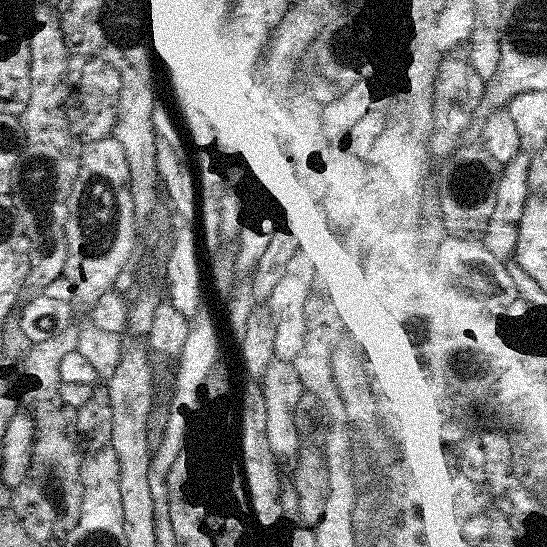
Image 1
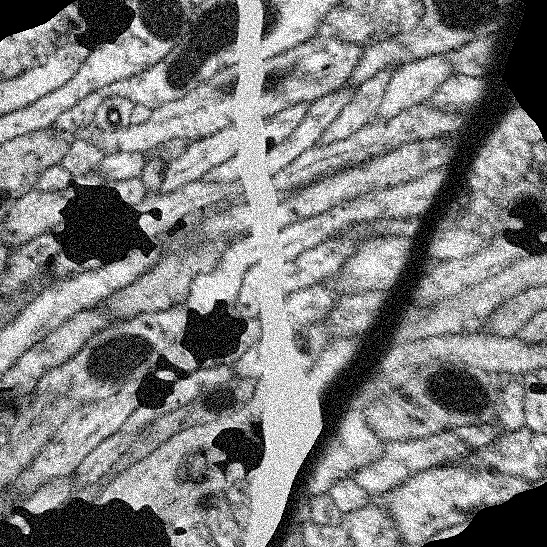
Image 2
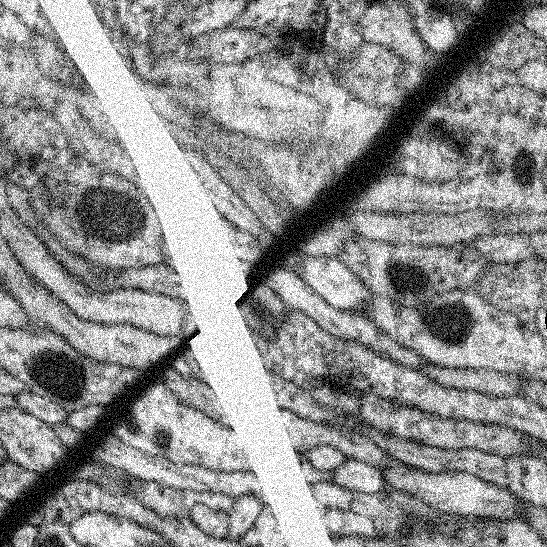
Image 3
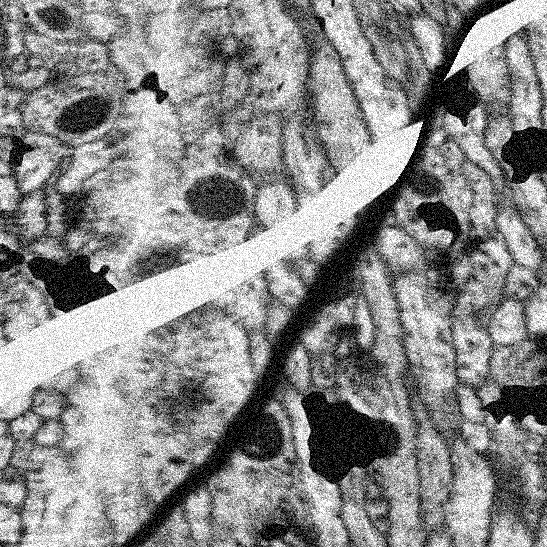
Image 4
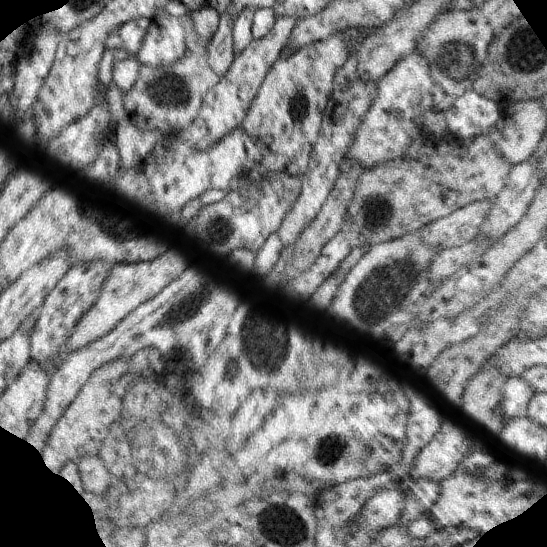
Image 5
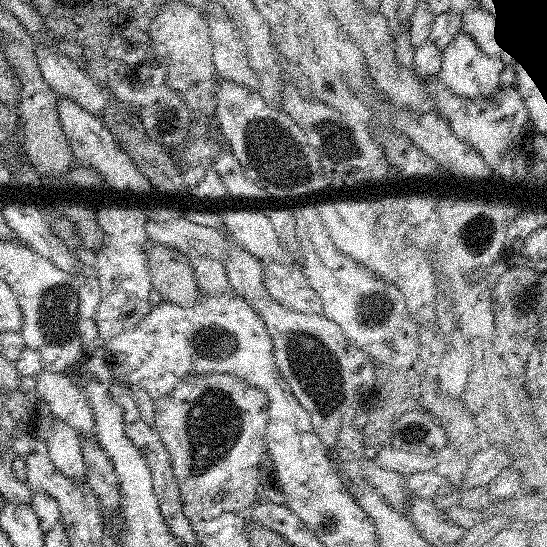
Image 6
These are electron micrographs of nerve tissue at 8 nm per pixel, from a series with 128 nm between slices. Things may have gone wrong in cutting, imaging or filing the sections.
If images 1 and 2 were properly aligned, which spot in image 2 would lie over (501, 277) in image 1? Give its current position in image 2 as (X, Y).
(391, 465)

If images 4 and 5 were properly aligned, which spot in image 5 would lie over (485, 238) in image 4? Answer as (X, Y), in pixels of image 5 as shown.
(118, 132)

